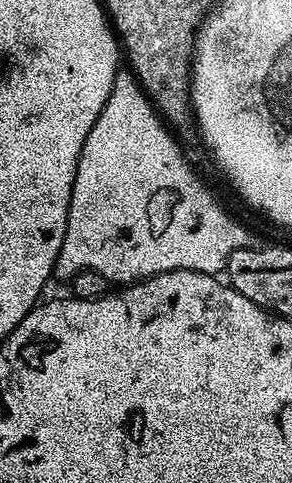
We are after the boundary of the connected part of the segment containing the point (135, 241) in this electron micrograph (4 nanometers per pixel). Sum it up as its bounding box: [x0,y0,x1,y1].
[53,69,255,284]

